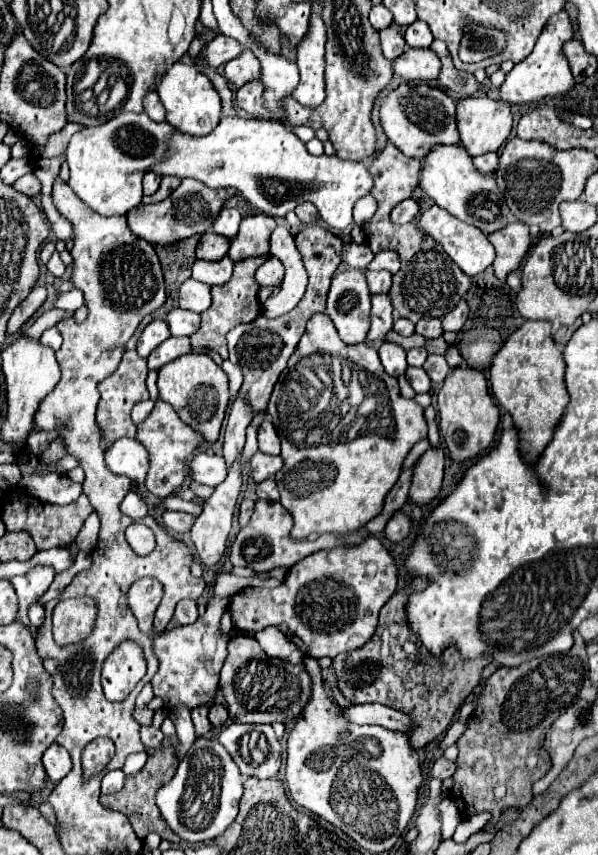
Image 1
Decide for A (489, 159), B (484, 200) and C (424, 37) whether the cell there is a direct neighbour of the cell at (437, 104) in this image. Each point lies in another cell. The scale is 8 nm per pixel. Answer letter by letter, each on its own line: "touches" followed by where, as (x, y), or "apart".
A: apart
B: touches (440, 144)
C: apart

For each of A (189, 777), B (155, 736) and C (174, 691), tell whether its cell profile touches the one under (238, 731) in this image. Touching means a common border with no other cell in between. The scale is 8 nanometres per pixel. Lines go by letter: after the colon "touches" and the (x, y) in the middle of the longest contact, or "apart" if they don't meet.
A: touches (230, 754)
B: apart
C: apart

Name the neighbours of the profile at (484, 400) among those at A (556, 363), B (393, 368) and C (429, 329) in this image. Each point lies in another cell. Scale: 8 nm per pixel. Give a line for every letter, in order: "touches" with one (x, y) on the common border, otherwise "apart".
A: touches (490, 392)
B: apart
C: apart

